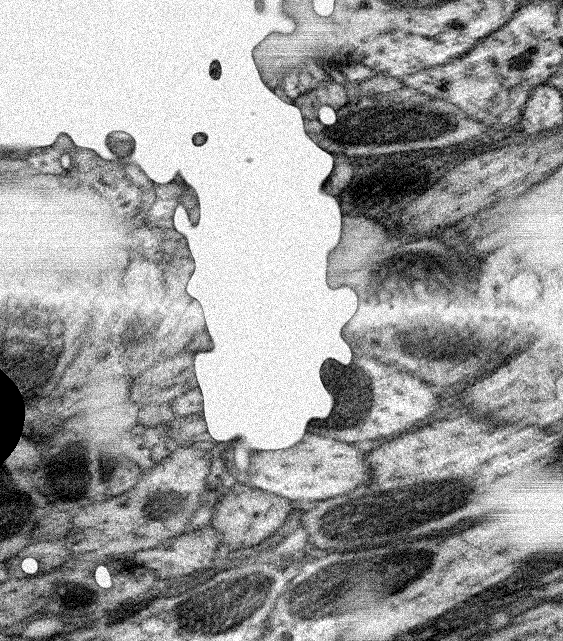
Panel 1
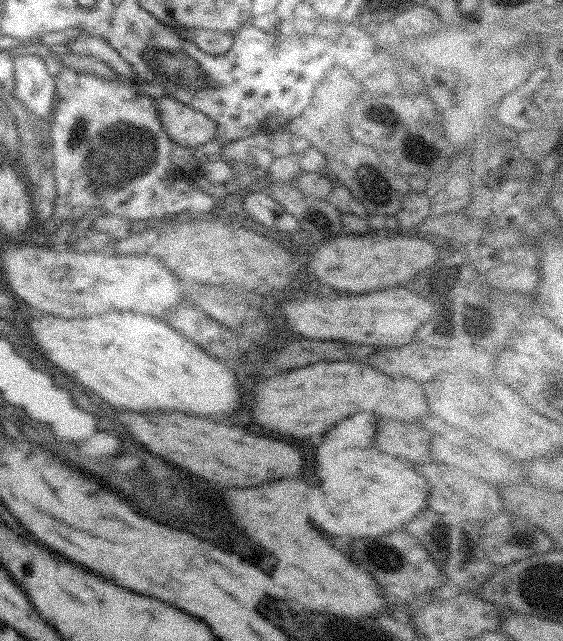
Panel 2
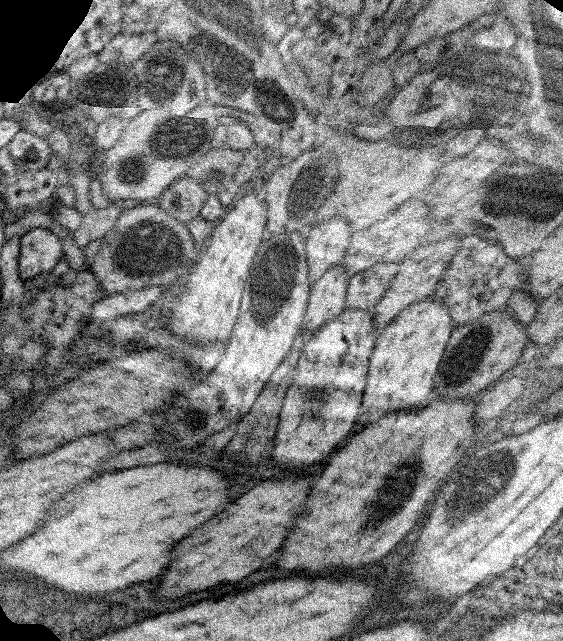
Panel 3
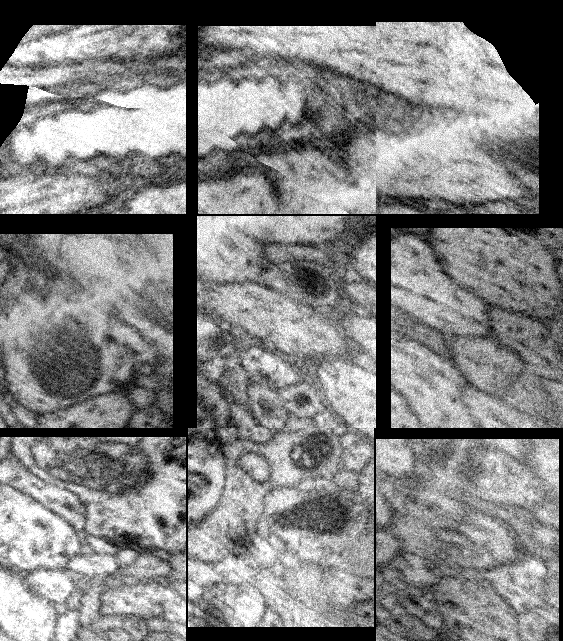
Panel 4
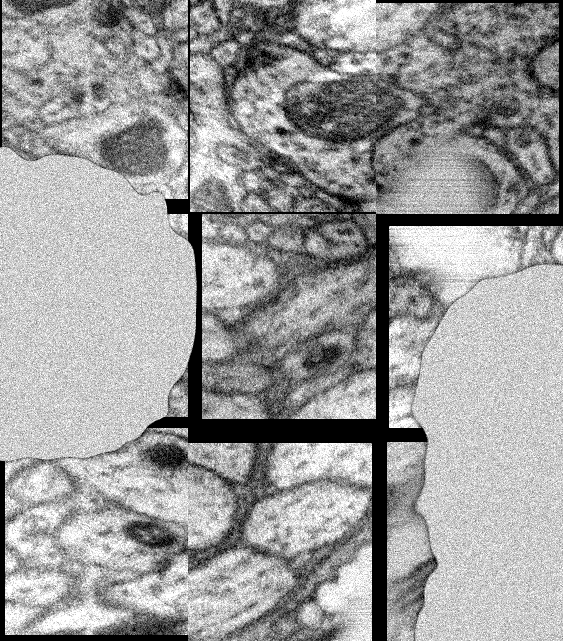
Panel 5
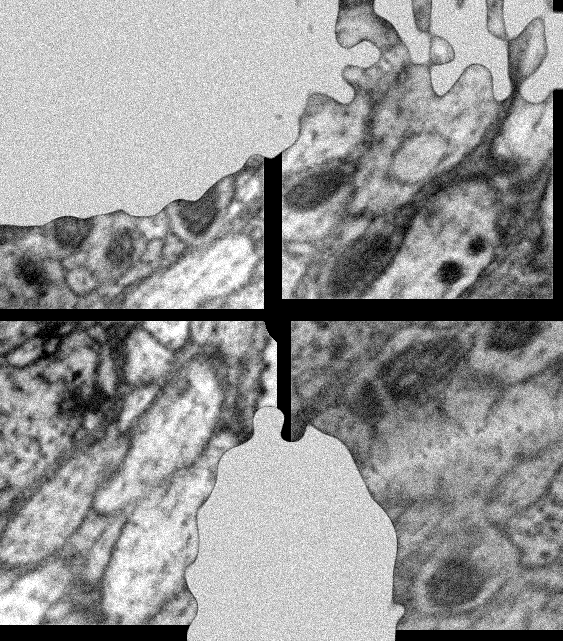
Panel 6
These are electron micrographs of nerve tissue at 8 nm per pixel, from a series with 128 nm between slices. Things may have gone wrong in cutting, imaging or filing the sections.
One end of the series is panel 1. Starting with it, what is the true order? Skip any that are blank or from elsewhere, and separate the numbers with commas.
1, 3, 6, 2, 4, 5

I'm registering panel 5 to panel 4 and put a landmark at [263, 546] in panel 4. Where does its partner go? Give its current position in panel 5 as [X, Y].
[159, 86]

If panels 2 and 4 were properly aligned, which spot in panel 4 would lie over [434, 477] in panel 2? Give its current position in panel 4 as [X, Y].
[538, 314]

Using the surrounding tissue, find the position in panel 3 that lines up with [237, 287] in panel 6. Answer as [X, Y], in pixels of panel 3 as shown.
[244, 305]

